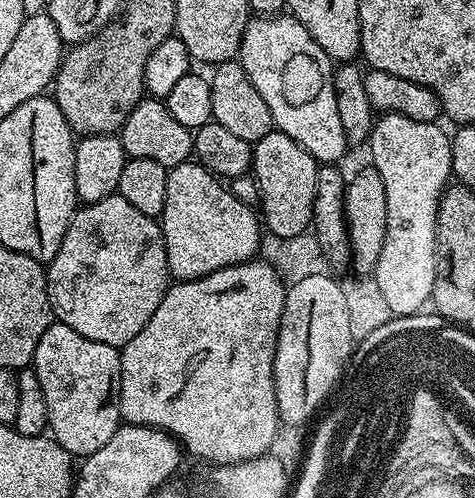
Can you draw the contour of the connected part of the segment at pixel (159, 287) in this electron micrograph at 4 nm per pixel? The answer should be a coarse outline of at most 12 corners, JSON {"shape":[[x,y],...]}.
{"shape":[[117,192],[75,209],[55,318],[117,350],[171,284],[161,224]]}

